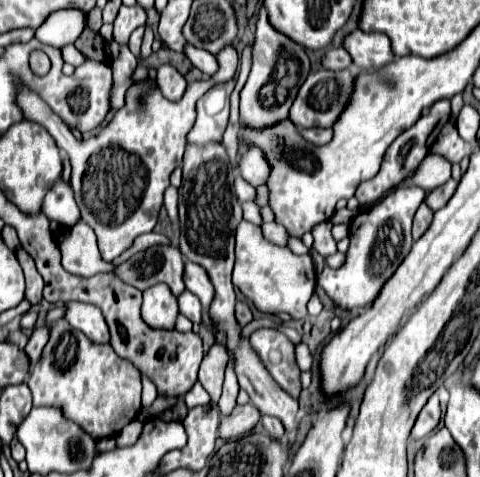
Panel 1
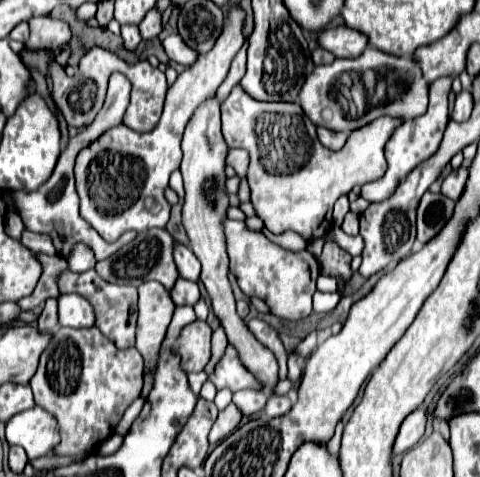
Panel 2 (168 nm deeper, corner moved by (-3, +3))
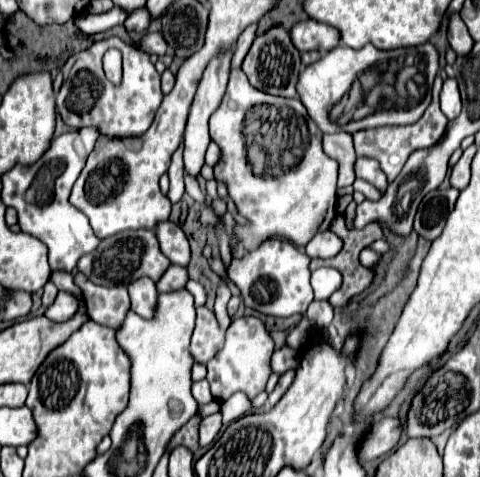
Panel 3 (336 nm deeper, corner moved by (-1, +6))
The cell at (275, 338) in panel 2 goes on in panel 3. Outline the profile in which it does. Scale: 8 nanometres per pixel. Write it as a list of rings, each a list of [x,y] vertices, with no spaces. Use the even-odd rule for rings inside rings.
[[[242,316],[234,318],[228,332],[226,332],[226,344],[224,348],[206,364],[208,366],[208,382],[210,390],[216,402],[228,400],[234,392],[244,392],[250,400],[264,392],[264,386],[272,374],[270,370],[270,356],[274,352],[274,342],[270,334],[266,332],[262,320],[254,316]]]

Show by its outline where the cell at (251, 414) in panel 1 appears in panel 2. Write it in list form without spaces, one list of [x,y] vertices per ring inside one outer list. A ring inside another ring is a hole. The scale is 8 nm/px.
[[[230,403],[224,411],[218,413],[218,419],[216,419],[216,423],[210,431],[210,437],[208,437],[210,443],[224,441],[228,435],[232,435],[238,429],[240,421],[242,421],[242,411],[234,403]]]

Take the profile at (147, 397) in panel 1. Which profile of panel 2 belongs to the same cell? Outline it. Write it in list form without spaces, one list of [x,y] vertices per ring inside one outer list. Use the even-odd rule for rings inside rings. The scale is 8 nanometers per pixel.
[[[146,281],[140,285],[140,301],[138,301],[138,329],[136,329],[136,349],[144,357],[144,389],[146,397],[152,387],[152,371],[158,363],[160,345],[166,337],[166,329],[170,325],[172,313],[176,309],[170,291],[158,281]]]

